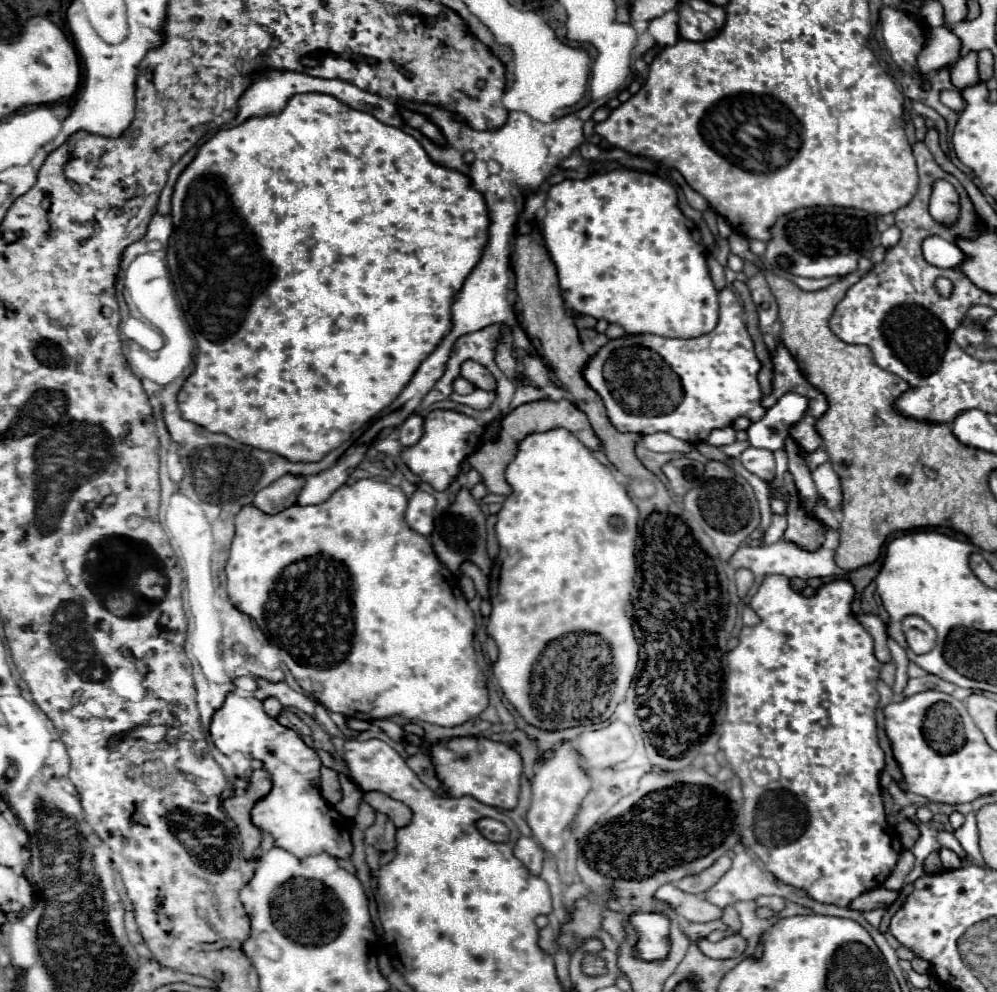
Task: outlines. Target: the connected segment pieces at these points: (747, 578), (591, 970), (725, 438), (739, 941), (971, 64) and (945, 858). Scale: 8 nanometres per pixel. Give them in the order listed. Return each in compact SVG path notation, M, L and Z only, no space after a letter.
M739 568L735 580L737 580L737 592L747 592L753 586L753 574L747 568Z
M589 954L589 956L585 958L585 962L583 962L583 970L585 970L587 974L591 974L591 976L603 974L603 960L597 958L595 954Z
M727 426L727 428L723 428L723 430L713 430L705 442L711 444L711 446L733 444L733 442L735 442L735 430L733 430L731 426Z
M731 934L719 942L709 942L707 938L699 938L697 946L709 958L737 958L745 952L747 940L739 934Z
M969 52L967 56L961 56L955 66L951 66L951 82L955 88L965 90L969 86L979 84L977 74L977 52Z
M941 848L941 850L939 850L939 856L941 856L941 862L943 862L943 868L945 868L945 870L955 870L955 868L961 866L961 860L959 860L959 856L957 856L953 850Z

